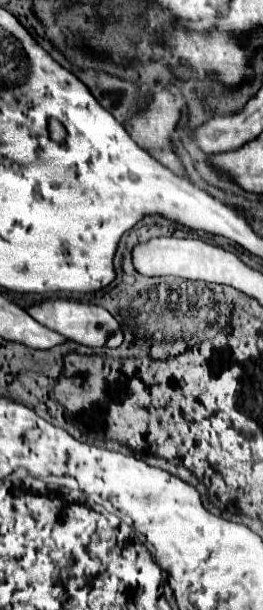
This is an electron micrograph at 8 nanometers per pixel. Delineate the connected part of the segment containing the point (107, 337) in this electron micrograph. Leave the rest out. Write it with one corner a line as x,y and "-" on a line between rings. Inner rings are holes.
56,299
56,301
44,301
26,311
44,327
54,329
56,333
66,335
70,341
82,343
86,347
120,347
124,339
120,323
104,307
98,307
98,305
88,305
80,301
70,301
70,299

